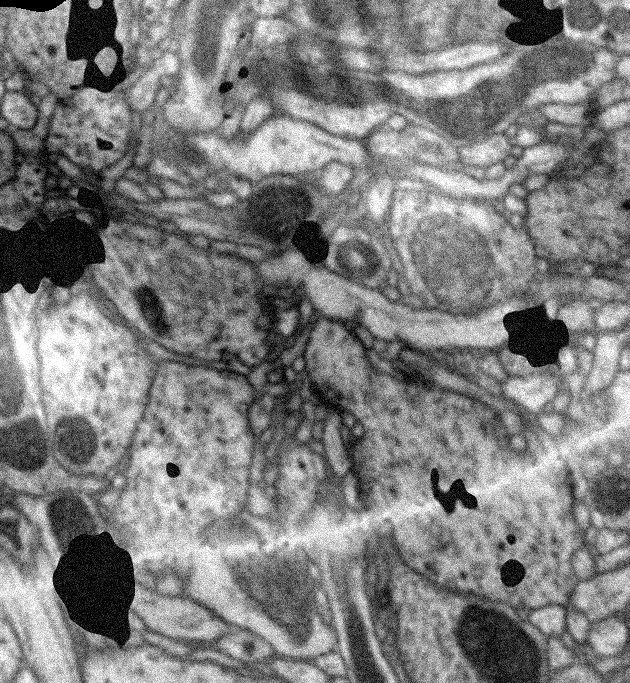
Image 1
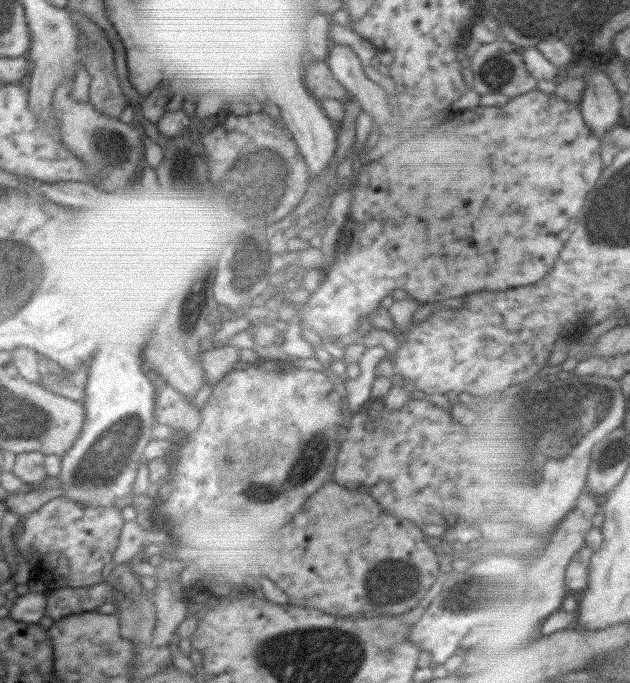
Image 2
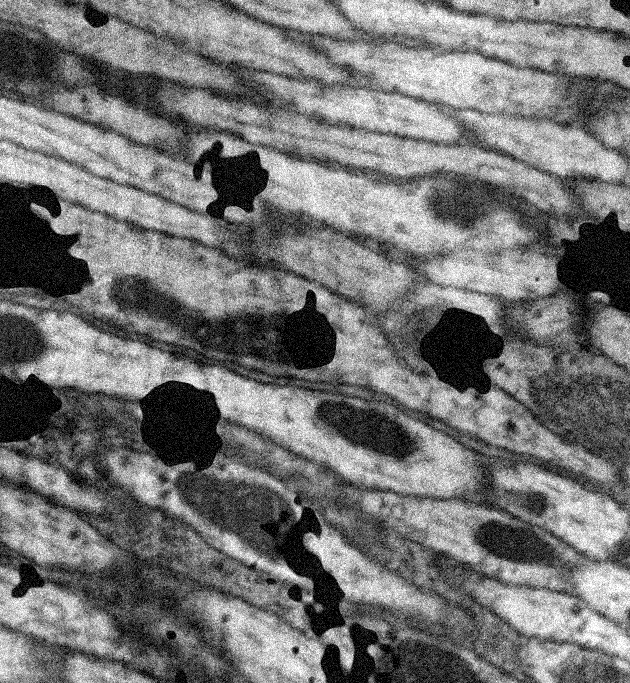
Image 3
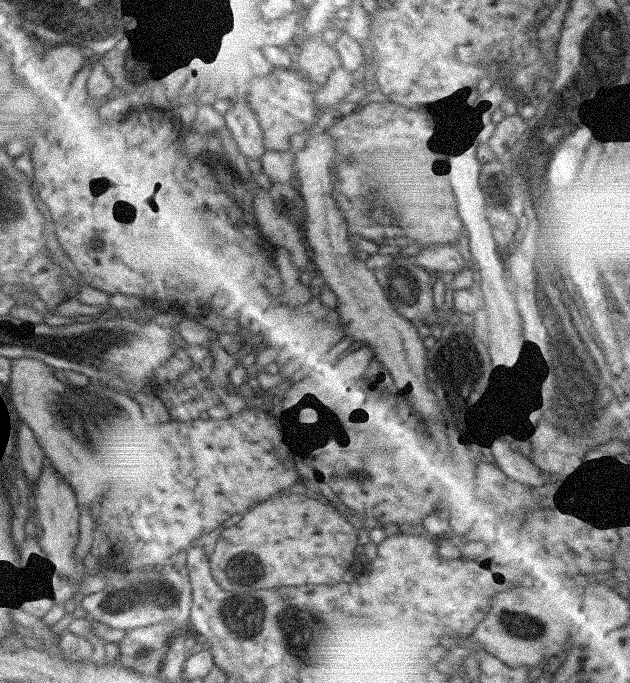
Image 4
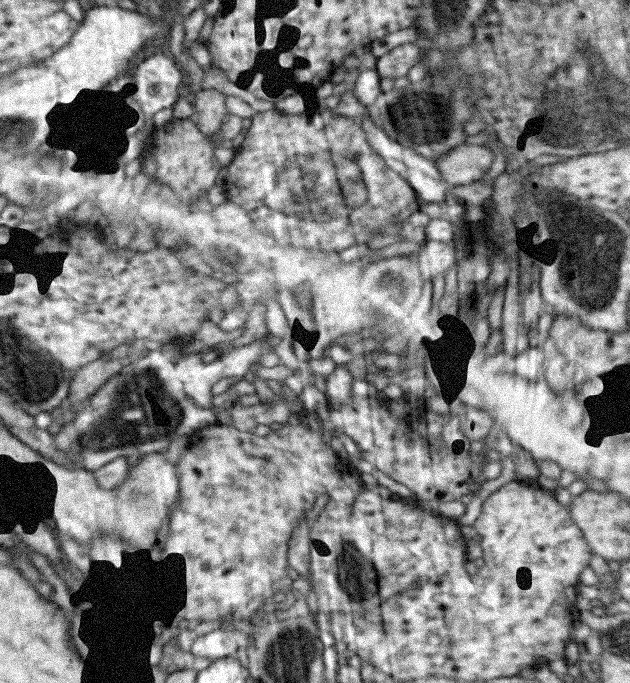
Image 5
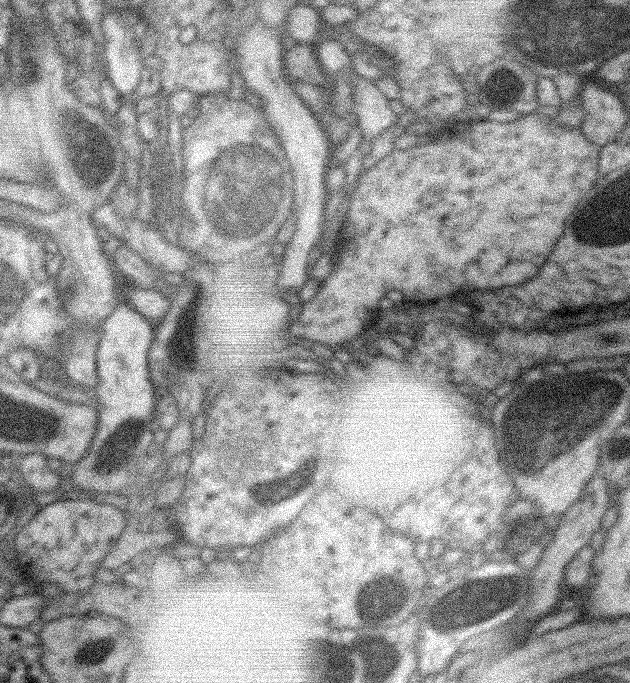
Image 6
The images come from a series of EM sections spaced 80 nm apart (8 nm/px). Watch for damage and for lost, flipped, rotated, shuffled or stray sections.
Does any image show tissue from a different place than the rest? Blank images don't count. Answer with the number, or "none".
3

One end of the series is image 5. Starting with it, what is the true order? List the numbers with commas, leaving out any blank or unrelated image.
5, 4, 1, 6, 2

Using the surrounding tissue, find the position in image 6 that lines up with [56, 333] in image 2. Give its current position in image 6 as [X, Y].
[57, 342]

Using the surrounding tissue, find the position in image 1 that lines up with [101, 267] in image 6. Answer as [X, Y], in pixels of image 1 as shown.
[364, 121]

